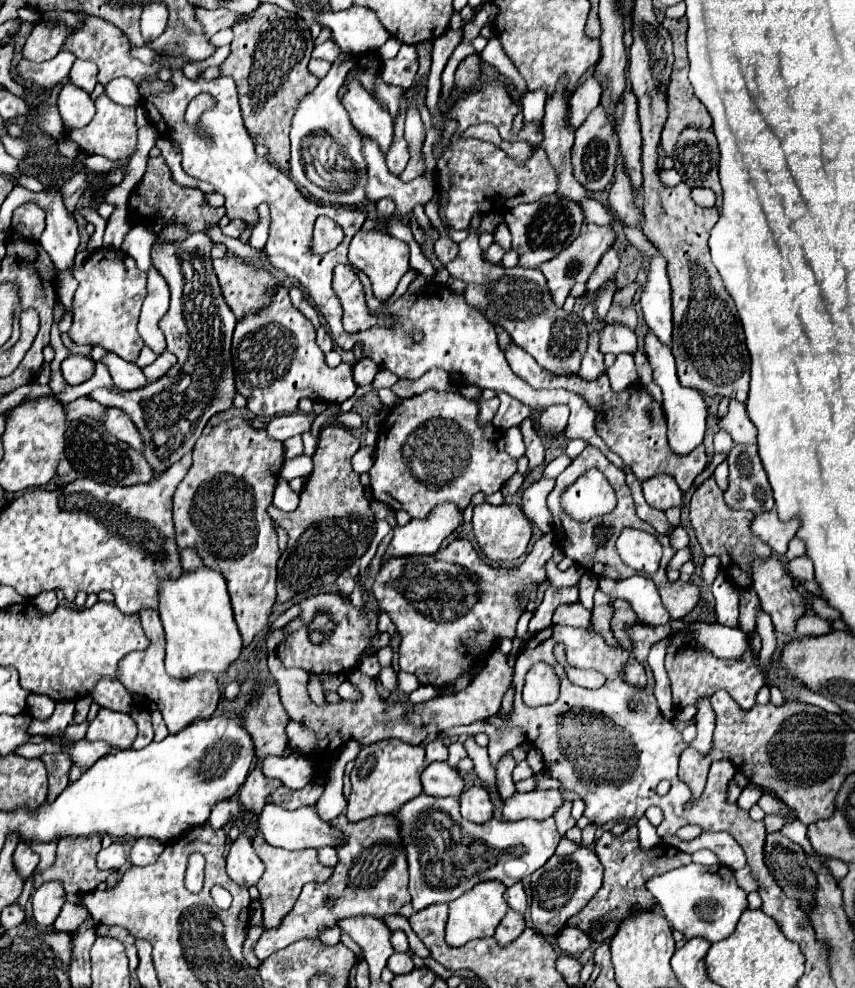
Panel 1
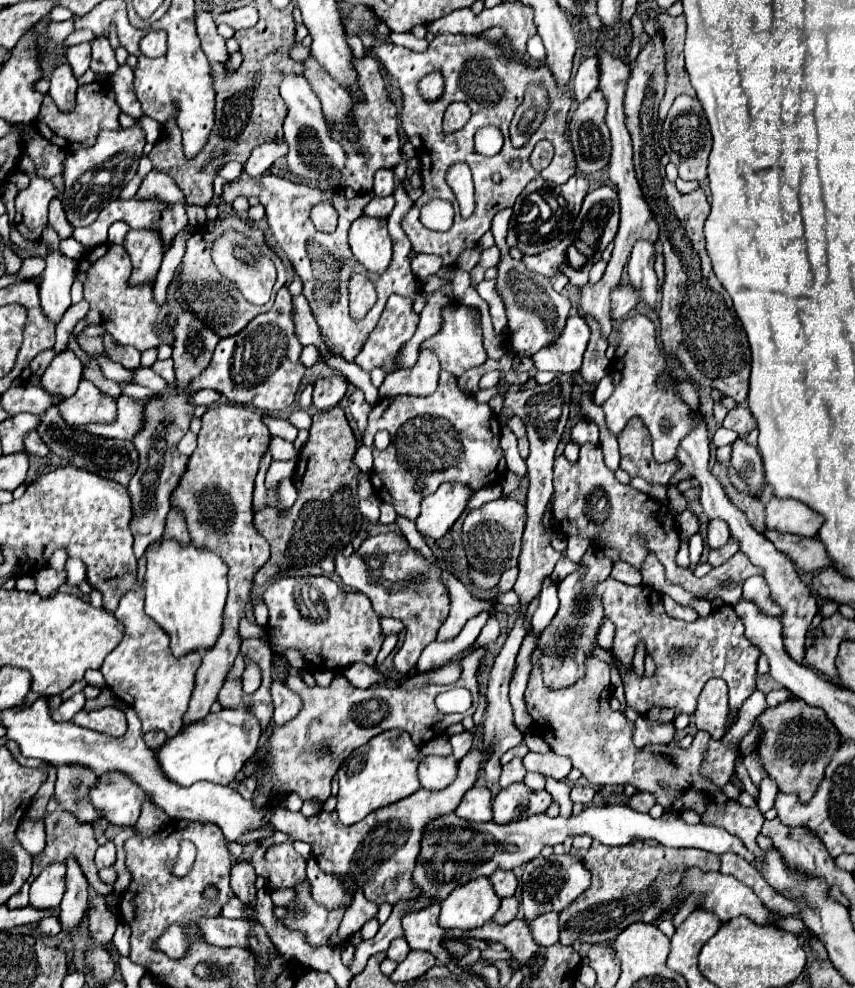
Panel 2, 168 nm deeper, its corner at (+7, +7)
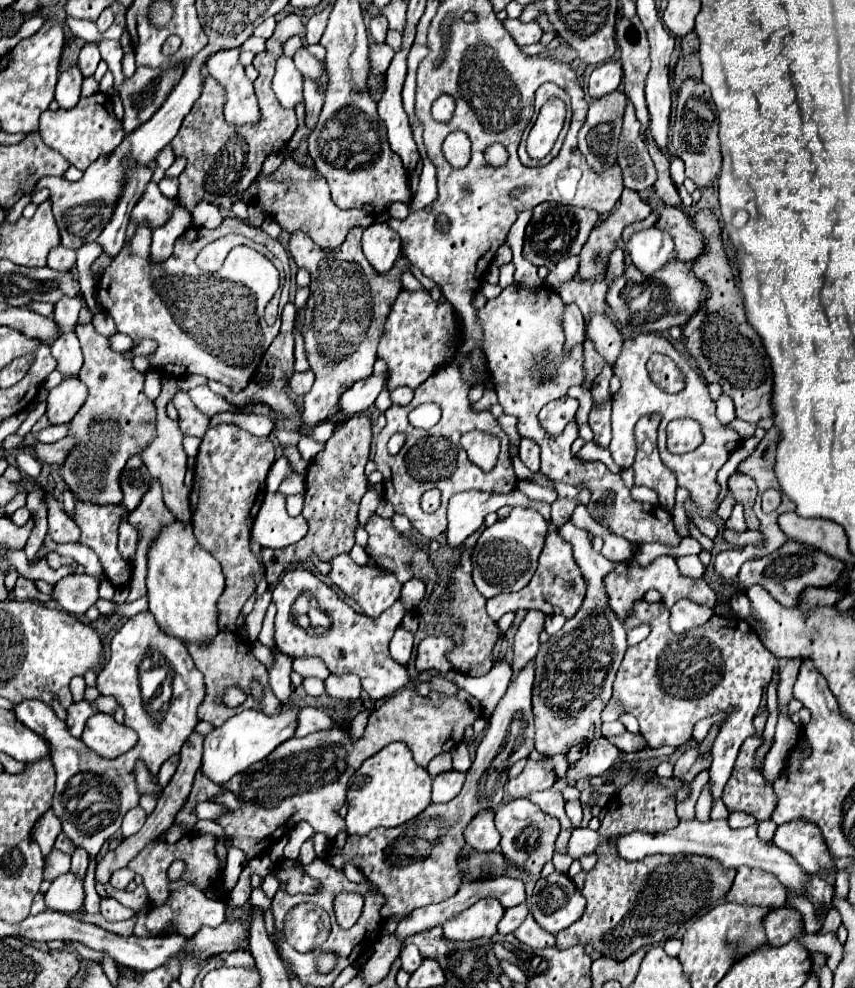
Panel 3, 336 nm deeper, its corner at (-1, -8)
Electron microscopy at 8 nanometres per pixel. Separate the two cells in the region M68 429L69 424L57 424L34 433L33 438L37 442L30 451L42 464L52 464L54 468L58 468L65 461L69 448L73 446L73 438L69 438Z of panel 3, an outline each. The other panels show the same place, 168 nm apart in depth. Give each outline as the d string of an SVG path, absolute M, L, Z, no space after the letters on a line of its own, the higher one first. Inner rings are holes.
M69 424L62 425L50 425L49 427L45 427L39 433L34 433L34 439L38 443L42 444L51 444L56 443L57 441L61 441L68 436Z
M66 436L65 439L51 444L42 444L36 442L31 452L39 461L47 464L52 464L54 468L58 468L59 464L65 461L65 456L69 453L69 448L73 446L73 438Z

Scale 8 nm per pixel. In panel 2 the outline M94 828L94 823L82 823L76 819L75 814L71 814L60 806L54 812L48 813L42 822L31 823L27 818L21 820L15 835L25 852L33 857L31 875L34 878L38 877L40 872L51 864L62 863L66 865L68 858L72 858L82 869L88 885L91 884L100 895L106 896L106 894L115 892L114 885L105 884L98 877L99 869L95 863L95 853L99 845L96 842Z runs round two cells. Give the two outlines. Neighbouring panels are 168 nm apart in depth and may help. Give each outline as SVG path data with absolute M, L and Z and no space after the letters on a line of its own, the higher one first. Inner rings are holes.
M61 806L54 812L48 813L42 823L45 826L45 848L41 854L33 856L31 875L34 878L38 877L40 872L44 868L51 866L51 864L62 863L66 865L68 858L72 858L78 863L78 867L82 869L88 885L91 884L100 895L106 896L106 894L115 892L113 884L105 884L98 877L99 869L95 863L95 853L99 845L96 842L94 823L80 822L80 820L76 819L75 814L71 814L71 812L61 808Z
M29 819L21 820L16 832L16 840L25 852L32 857L38 856L45 848L45 826L42 822L31 823Z

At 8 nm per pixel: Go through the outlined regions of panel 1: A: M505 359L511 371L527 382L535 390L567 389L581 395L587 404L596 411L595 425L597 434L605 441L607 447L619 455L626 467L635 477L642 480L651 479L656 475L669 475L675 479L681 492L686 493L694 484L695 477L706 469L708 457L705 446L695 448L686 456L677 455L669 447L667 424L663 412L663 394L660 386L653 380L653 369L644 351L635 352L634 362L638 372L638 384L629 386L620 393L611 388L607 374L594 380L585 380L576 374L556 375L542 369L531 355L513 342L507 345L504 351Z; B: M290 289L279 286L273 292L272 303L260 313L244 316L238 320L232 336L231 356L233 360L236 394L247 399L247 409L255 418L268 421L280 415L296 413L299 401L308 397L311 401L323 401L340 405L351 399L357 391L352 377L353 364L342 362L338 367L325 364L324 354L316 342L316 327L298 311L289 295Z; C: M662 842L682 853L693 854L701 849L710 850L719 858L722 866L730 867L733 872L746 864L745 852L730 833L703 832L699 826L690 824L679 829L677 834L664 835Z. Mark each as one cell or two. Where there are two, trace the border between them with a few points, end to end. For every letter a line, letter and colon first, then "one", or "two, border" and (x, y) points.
A: two, border (638, 384), (650, 394), (661, 404)
B: one
C: two, border (702, 832), (690, 840), (676, 836)

